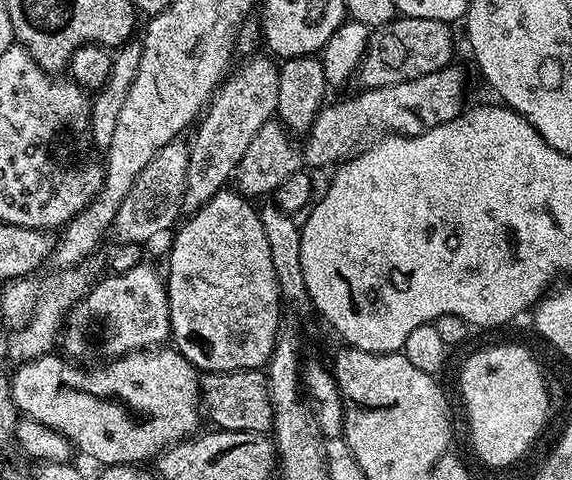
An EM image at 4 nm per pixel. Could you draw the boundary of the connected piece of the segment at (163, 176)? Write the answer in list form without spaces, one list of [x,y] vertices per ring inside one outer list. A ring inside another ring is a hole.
[[[176,140],[165,144],[165,148],[157,151],[153,160],[149,160],[149,164],[145,164],[145,168],[141,168],[141,176],[137,176],[137,180],[133,180],[133,188],[129,188],[129,196],[125,196],[121,208],[117,208],[113,227],[113,238],[115,234],[116,243],[146,244],[150,238],[165,233],[167,229],[170,231],[176,225],[175,220],[178,217],[180,219],[182,197],[185,195],[188,161],[188,143]]]

